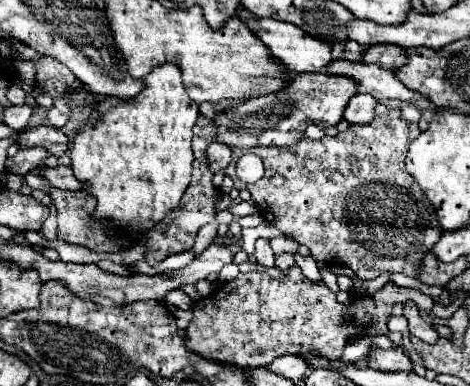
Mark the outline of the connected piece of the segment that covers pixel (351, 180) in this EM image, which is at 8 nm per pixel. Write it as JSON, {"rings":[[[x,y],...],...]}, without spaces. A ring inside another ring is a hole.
{"rings":[[[390,109],[388,113],[374,117],[372,123],[366,123],[366,125],[350,125],[348,131],[338,133],[338,135],[334,135],[334,137],[326,135],[326,137],[322,137],[322,139],[318,139],[318,141],[304,137],[300,143],[296,143],[296,145],[292,145],[292,147],[232,149],[232,162],[226,167],[224,172],[232,178],[234,187],[241,190],[241,186],[244,186],[252,193],[252,199],[256,201],[258,213],[260,213],[264,219],[268,219],[276,229],[280,229],[280,233],[284,233],[284,235],[288,233],[288,235],[294,237],[300,245],[306,245],[306,247],[310,249],[314,261],[324,261],[324,263],[332,263],[332,265],[346,265],[346,267],[350,267],[350,269],[356,273],[358,279],[376,279],[376,277],[382,275],[382,273],[404,273],[404,275],[408,275],[408,277],[414,277],[416,271],[418,271],[418,267],[420,267],[420,263],[422,263],[422,257],[430,251],[430,239],[438,239],[438,237],[442,235],[442,229],[440,229],[440,227],[434,227],[434,225],[440,225],[440,223],[438,223],[438,219],[436,219],[436,213],[434,213],[432,203],[424,197],[422,189],[418,187],[418,183],[414,181],[414,177],[408,175],[408,171],[406,171],[406,167],[404,167],[404,159],[406,159],[408,145],[410,145],[418,135],[420,135],[418,123],[408,123],[408,121],[402,119],[400,109]],[[244,153],[254,153],[254,155],[258,155],[258,157],[264,161],[266,173],[264,173],[264,177],[262,177],[258,183],[244,184],[237,177],[236,172],[233,172],[236,161],[238,161],[240,155],[244,155]],[[272,175],[282,175],[282,177],[284,177],[284,183],[282,183],[280,187],[270,185],[270,177],[272,177]]]}

